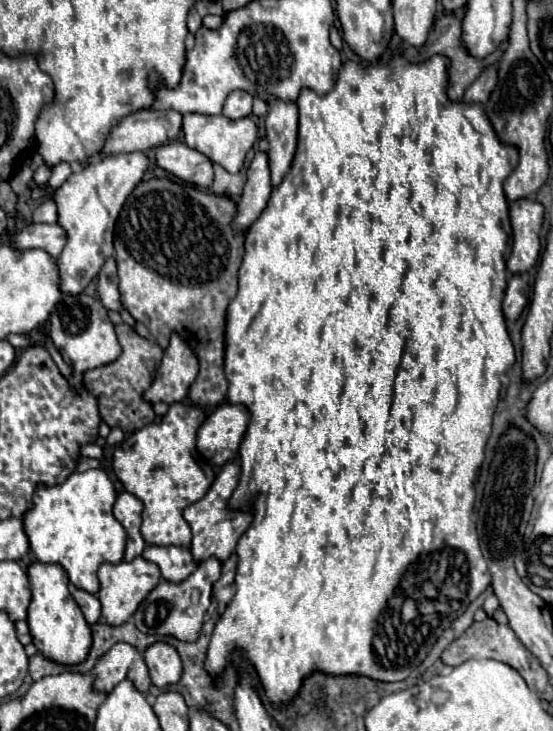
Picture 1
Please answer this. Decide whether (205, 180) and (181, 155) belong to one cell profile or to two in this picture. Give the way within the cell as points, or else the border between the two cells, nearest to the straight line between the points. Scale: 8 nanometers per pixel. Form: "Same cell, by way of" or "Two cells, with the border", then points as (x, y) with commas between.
Same cell, by way of (199, 172), (189, 169)

